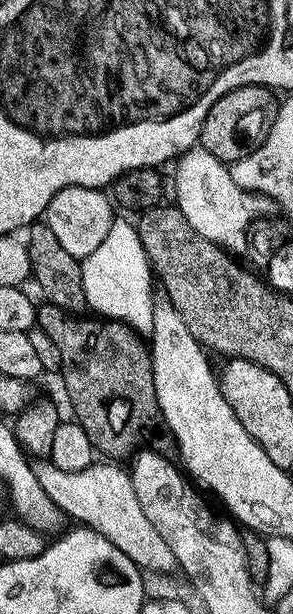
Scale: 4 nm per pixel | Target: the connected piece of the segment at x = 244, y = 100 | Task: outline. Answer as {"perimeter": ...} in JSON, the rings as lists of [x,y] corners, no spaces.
{"perimeter":[[[243,85],[239,89],[231,89],[231,93],[223,93],[223,97],[219,97],[211,105],[207,117],[200,125],[200,150],[211,153],[226,165],[232,165],[247,157],[251,150],[248,139],[260,140],[267,130],[271,112],[275,107],[273,96],[274,92],[270,88],[259,85]]]}

